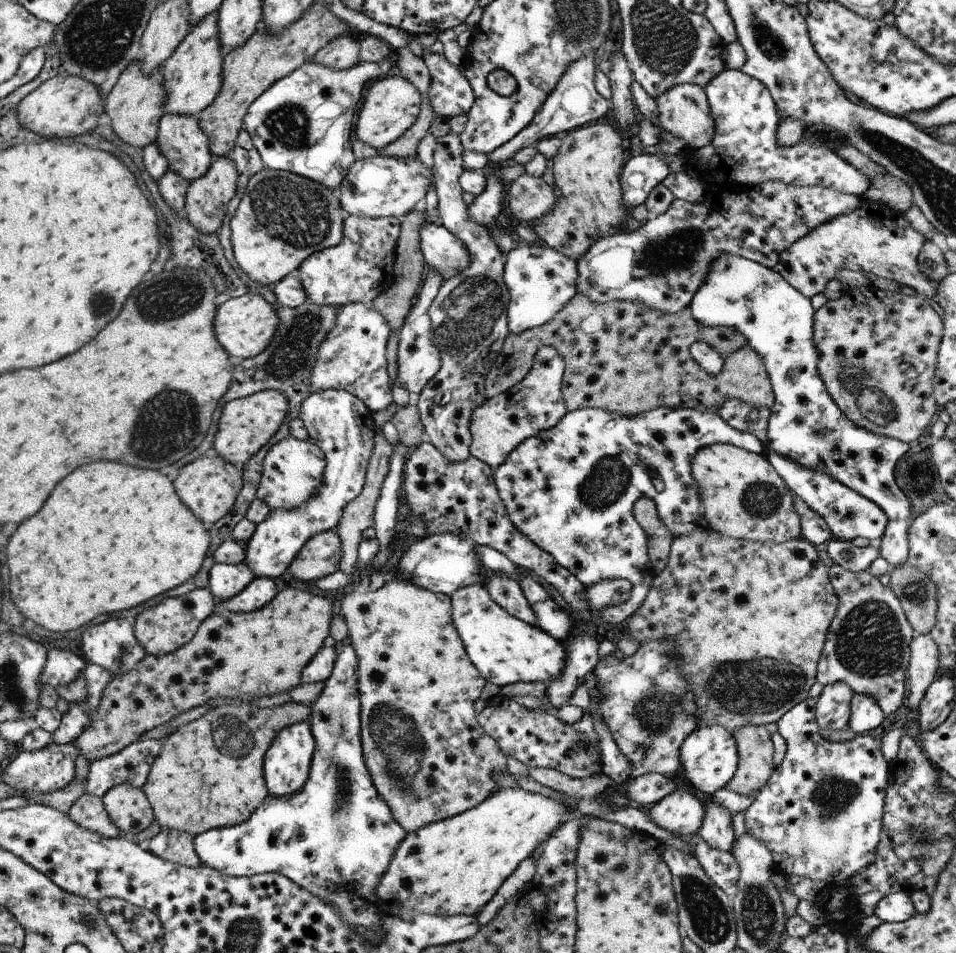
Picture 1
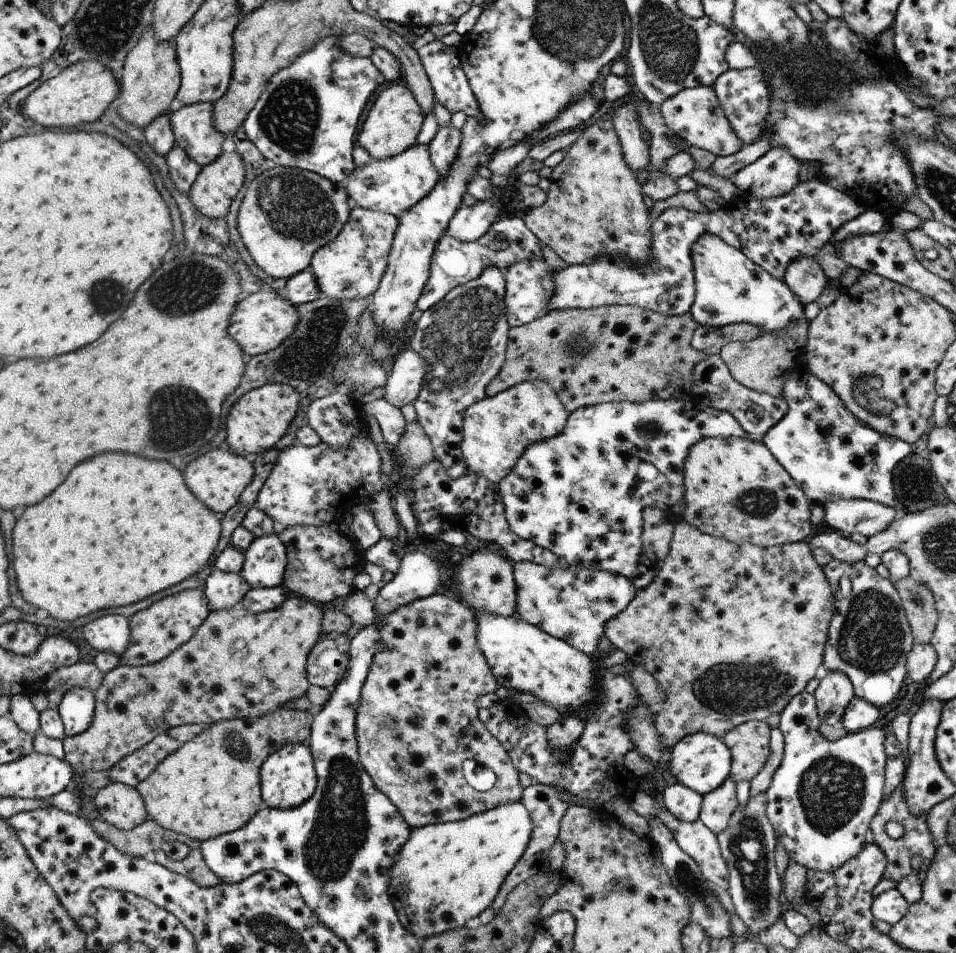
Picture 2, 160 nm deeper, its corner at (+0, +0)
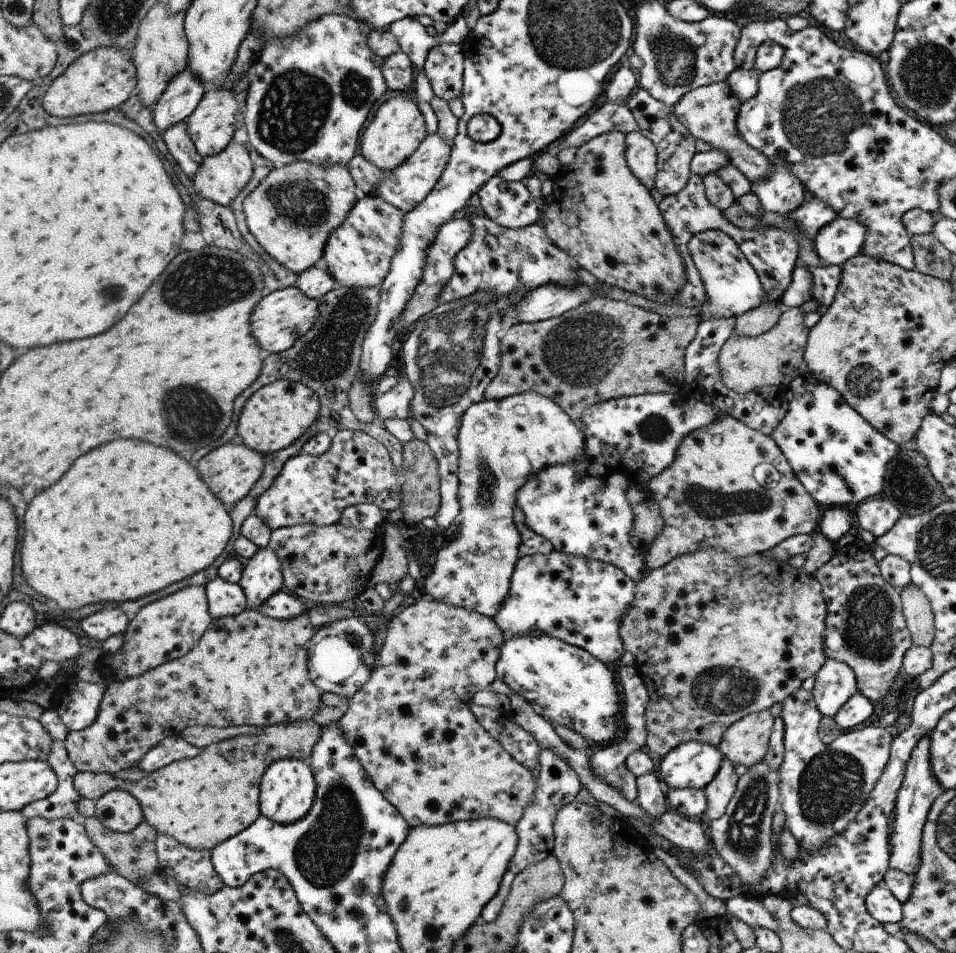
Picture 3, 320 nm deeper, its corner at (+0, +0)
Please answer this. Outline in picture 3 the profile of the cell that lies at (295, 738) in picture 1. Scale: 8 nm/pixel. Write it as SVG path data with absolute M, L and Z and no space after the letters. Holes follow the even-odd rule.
M282 758L272 762L262 776L259 795L260 813L266 818L273 819L274 822L292 824L300 818L305 818L313 809L314 798L316 798L316 782L308 761Z

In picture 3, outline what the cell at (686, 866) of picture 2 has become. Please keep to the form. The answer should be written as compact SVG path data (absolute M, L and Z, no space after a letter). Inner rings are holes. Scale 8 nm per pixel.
M648 772L644 776L636 778L637 799L636 802L650 817L660 817L666 813L666 795L662 790L662 782L658 778L658 772Z

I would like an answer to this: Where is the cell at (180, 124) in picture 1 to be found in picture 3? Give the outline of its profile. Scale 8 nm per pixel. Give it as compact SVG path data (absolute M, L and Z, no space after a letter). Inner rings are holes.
M230 86L220 88L220 90L206 90L194 112L184 120L186 122L186 132L193 140L196 151L203 158L216 156L231 144L236 130L234 128L236 114L240 112L236 96L237 94L234 94Z

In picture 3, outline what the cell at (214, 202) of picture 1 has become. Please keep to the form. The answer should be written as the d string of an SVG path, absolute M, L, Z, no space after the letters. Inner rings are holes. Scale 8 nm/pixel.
M231 142L222 153L204 158L193 177L193 193L229 207L250 181L252 172L248 148Z

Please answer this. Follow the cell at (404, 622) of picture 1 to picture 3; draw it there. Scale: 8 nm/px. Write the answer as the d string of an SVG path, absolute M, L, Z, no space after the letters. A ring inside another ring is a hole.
M417 598L416 604L404 608L403 612L400 612L398 616L393 616L388 622L385 641L377 660L374 662L370 681L366 682L366 685L362 686L357 694L354 694L345 709L344 716L337 721L342 732L346 734L350 746L354 748L356 758L362 764L376 789L401 812L409 827L438 826L450 822L478 820L478 818L496 818L502 822L516 825L524 816L526 808L532 804L534 790L537 790L537 778L528 768L516 762L513 756L501 746L501 743L484 730L472 710L473 697L482 690L490 689L491 684L497 678L496 667L501 657L501 647L504 642L504 636L493 618L435 599L424 600L422 598L421 600Z

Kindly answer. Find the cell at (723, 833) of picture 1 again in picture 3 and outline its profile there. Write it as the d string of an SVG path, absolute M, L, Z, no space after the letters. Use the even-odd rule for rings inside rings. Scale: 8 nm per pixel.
M725 759L717 777L704 789L707 800L707 808L702 817L706 822L721 818L725 812L734 792L736 792L738 777L734 764Z

